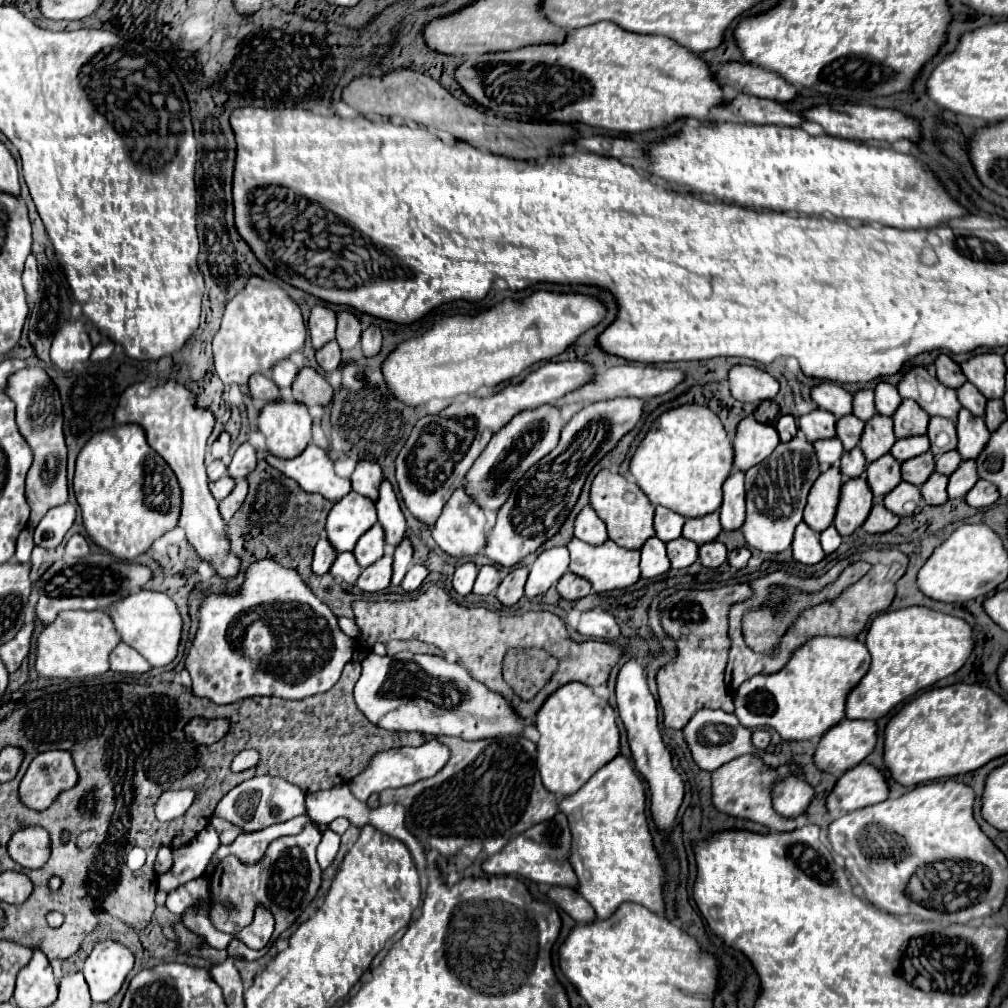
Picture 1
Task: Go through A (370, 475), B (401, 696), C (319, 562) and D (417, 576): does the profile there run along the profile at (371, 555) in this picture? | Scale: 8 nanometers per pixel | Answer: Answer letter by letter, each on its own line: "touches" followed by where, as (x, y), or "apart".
A: apart
B: apart
C: apart
D: apart

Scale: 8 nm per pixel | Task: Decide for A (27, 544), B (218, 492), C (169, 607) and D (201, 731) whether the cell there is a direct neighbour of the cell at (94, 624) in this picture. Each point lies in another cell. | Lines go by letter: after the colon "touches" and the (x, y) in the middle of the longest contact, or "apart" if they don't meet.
A: apart
B: apart
C: touches (114, 625)
D: apart

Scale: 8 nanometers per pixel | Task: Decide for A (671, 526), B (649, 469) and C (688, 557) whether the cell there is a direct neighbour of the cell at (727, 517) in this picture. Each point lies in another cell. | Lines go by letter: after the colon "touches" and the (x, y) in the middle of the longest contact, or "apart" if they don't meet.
A: apart
B: touches (722, 490)
C: apart

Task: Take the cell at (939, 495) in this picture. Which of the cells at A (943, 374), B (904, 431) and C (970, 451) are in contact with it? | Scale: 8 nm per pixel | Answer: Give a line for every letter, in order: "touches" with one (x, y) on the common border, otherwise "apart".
A: apart
B: apart
C: apart

